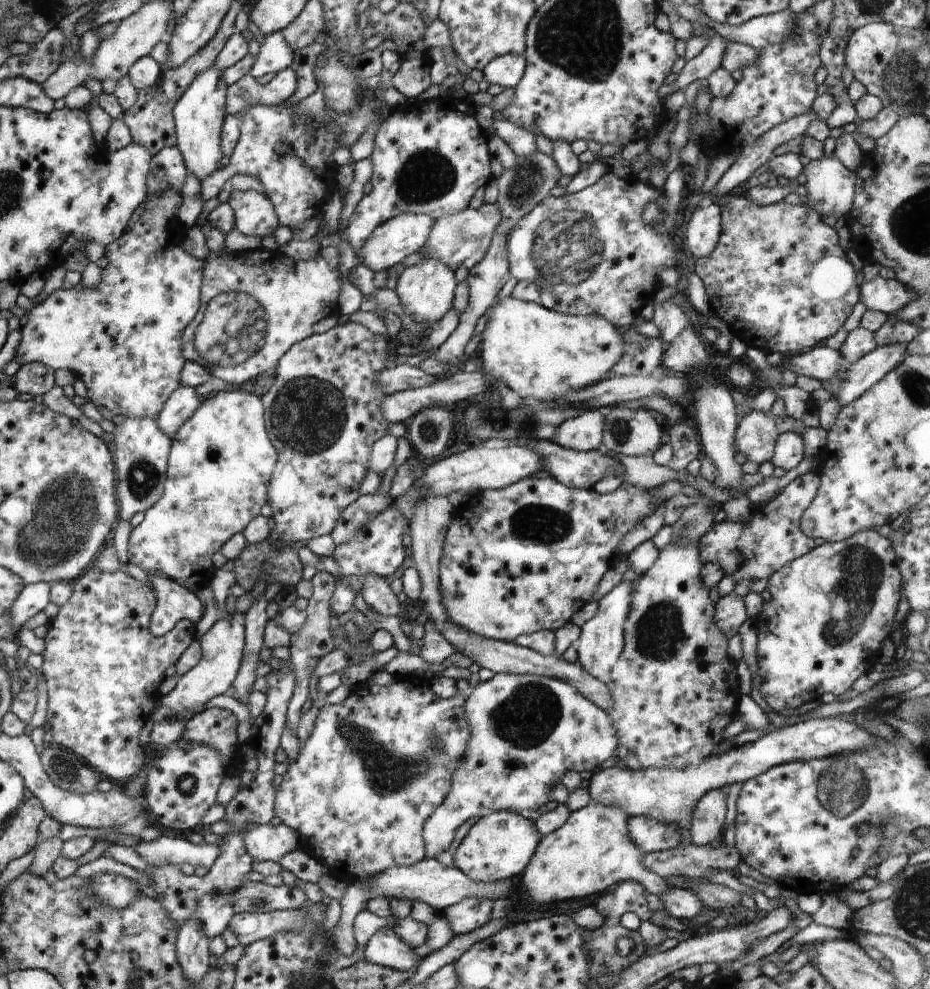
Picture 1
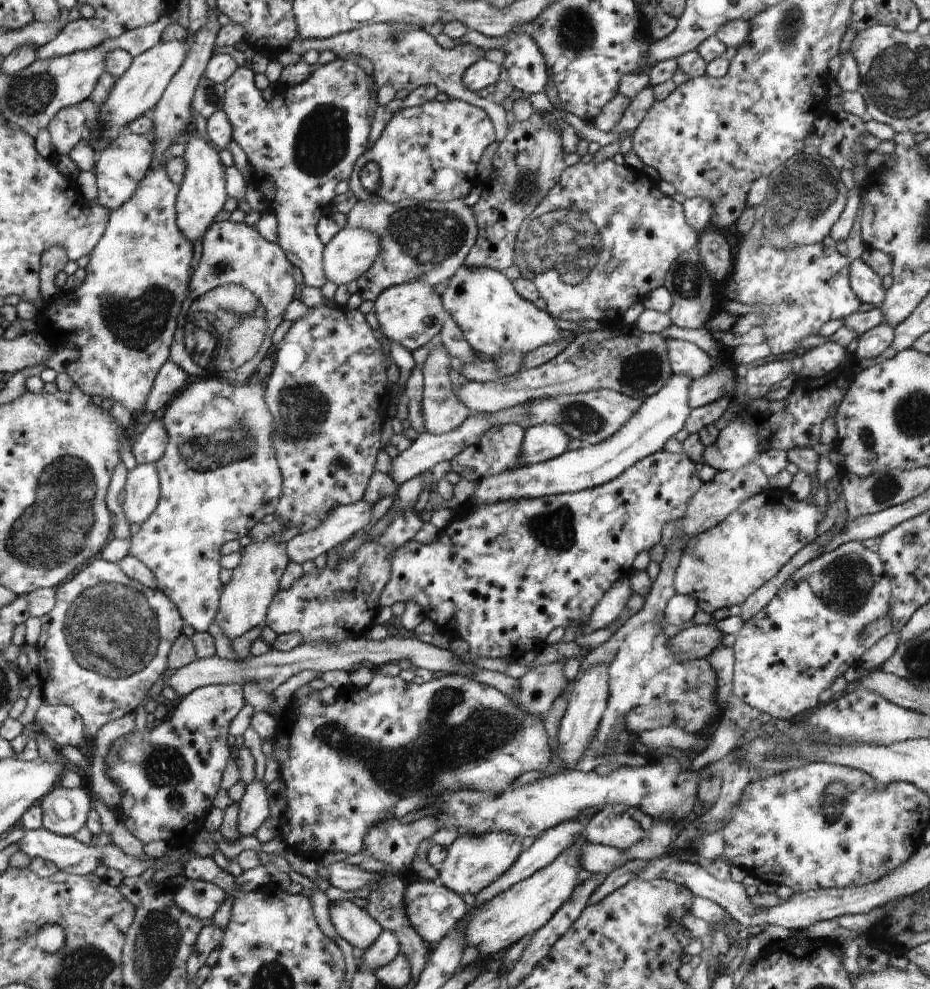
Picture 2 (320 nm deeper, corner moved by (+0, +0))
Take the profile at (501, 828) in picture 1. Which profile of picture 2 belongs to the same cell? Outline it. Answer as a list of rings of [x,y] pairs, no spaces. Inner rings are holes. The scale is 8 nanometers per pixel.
[[[510,832],[460,834],[448,848],[444,861],[438,865],[439,884],[459,894],[478,894],[494,883],[520,859],[522,838]]]

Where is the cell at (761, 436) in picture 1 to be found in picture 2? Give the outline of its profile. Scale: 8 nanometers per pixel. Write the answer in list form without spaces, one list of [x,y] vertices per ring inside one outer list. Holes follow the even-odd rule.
[[[732,422],[720,431],[714,444],[705,448],[703,463],[717,472],[740,470],[740,468],[746,468],[748,464],[756,462],[760,453],[760,442],[758,442],[756,430],[748,423]]]

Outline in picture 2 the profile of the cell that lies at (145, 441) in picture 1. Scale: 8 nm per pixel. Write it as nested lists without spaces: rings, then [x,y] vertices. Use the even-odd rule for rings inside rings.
[[[137,464],[128,472],[122,510],[128,523],[142,525],[157,510],[161,499],[161,477],[156,464]]]

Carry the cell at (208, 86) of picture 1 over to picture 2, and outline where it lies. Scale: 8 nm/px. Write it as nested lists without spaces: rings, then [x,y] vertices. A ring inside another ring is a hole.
[[[192,128],[183,139],[186,152],[182,158],[186,162],[186,172],[182,180],[181,195],[178,196],[178,228],[185,233],[190,244],[202,241],[216,214],[225,206],[224,202],[229,200],[228,190],[224,190],[224,166],[220,164],[219,154],[198,136],[202,134]]]

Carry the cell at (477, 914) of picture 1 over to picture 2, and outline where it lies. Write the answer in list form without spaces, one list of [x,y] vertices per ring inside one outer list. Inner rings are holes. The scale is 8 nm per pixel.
[[[426,880],[408,883],[406,892],[404,892],[404,902],[406,902],[406,916],[410,924],[414,926],[414,931],[428,946],[441,943],[468,914],[468,906],[456,892],[452,892],[450,888],[439,883]]]

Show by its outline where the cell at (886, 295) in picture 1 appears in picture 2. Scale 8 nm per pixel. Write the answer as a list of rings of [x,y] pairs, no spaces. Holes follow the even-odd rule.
[[[858,258],[851,262],[849,284],[860,303],[882,306],[887,290],[882,285],[882,277]]]

